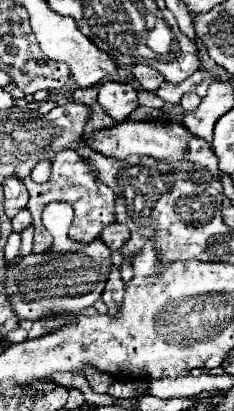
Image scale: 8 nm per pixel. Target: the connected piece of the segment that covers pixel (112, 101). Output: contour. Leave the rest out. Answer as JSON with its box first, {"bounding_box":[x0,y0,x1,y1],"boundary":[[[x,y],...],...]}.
{"bounding_box":[99,82,137,120],"boundary":[[[107,82],[99,86],[99,106],[115,120],[127,120],[133,110],[137,110],[137,92],[129,84],[117,84],[117,82]]]}

